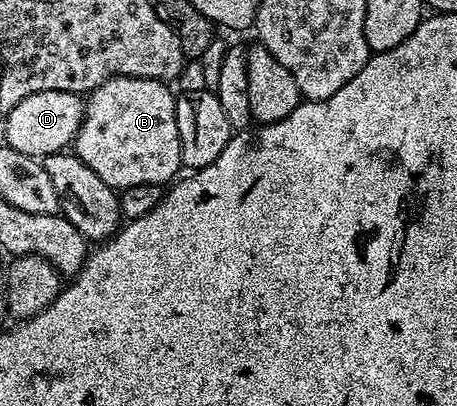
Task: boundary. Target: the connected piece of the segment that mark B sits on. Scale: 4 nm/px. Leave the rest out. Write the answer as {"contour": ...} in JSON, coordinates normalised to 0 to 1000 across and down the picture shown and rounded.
{"contour":[[[252,185],[247,195],[214,209],[188,244],[184,296],[162,345],[164,382],[188,406],[197,406],[197,416],[206,416],[206,426],[214,426],[214,436],[223,436],[223,446],[232,446],[232,456],[241,456],[247,466],[339,451],[374,453],[398,421],[385,296],[385,234],[376,219],[370,207],[348,204],[344,195],[274,185]]]}

